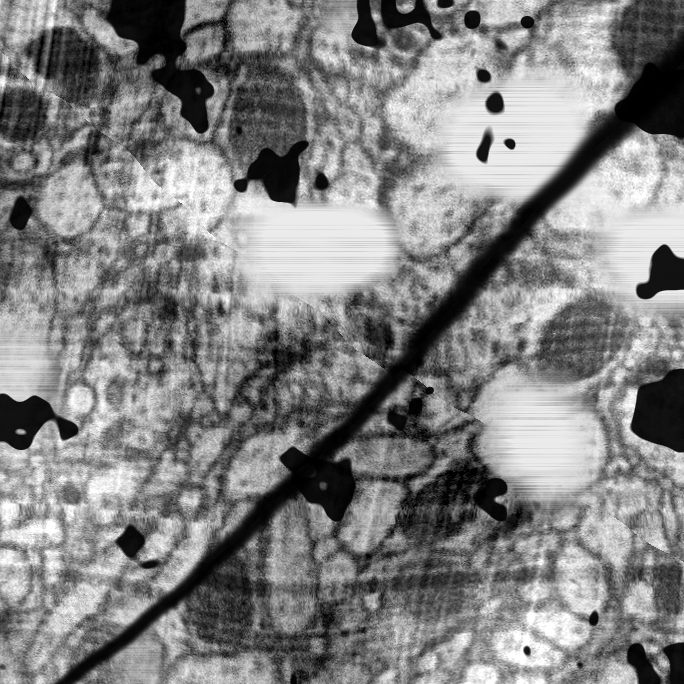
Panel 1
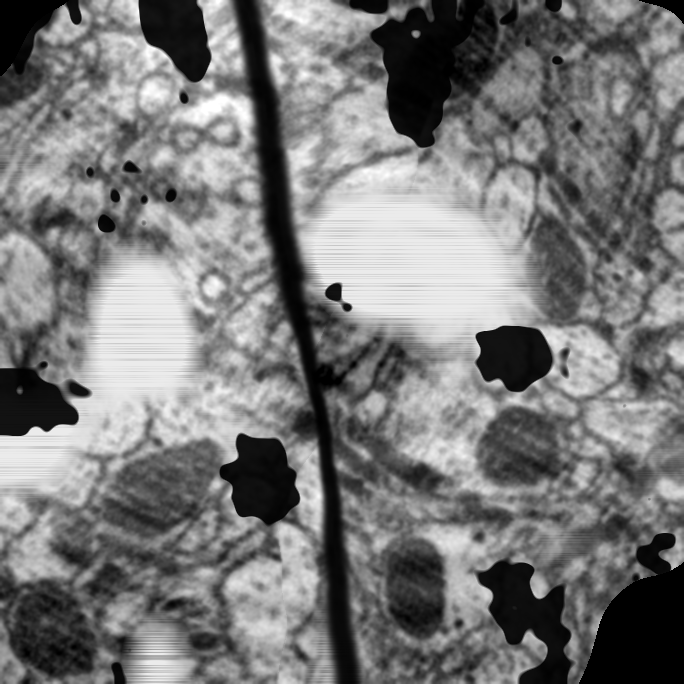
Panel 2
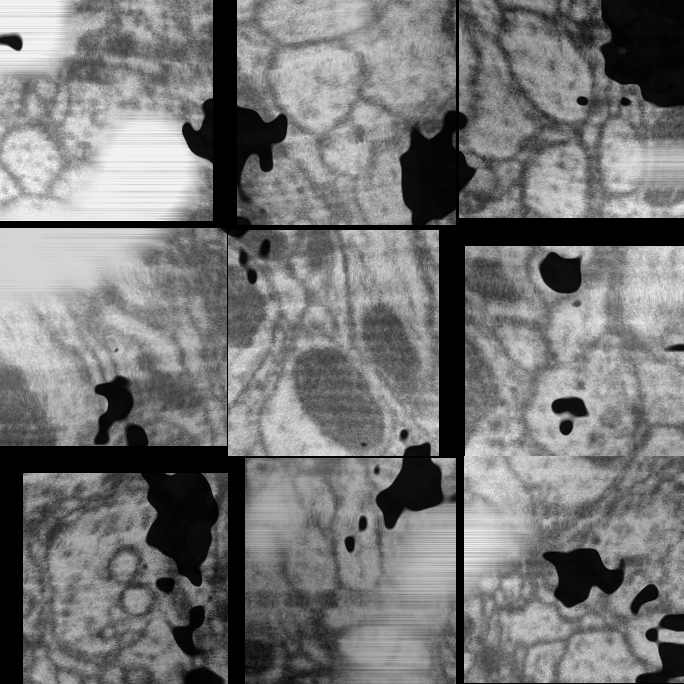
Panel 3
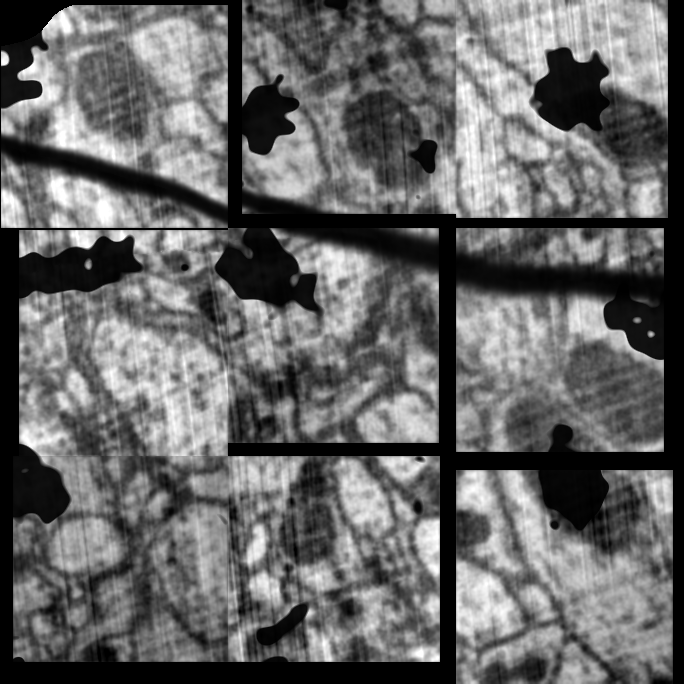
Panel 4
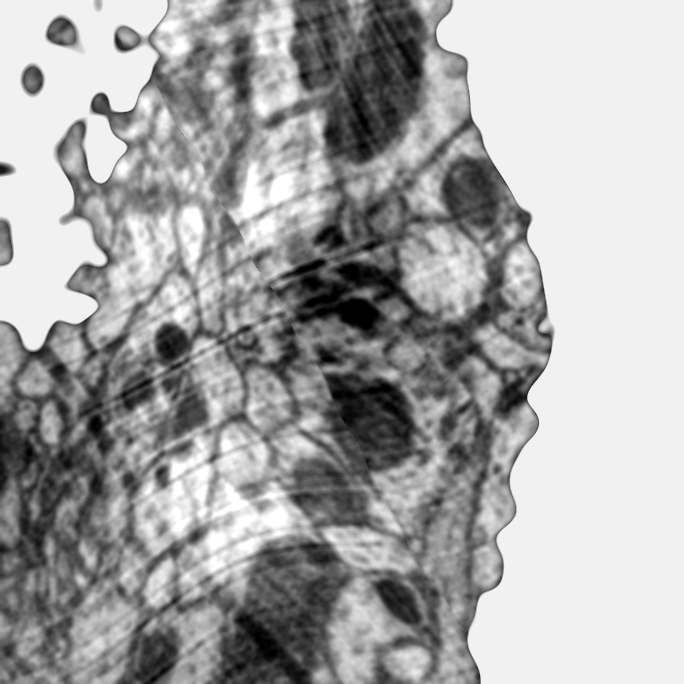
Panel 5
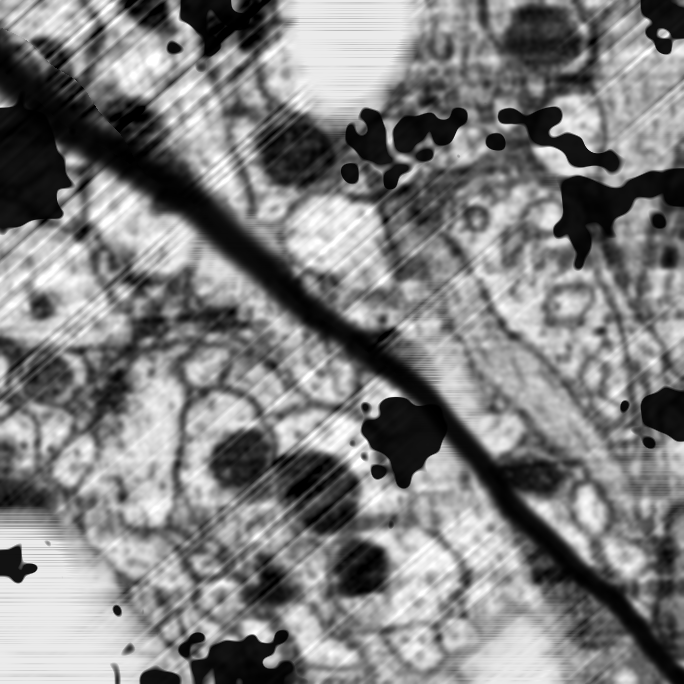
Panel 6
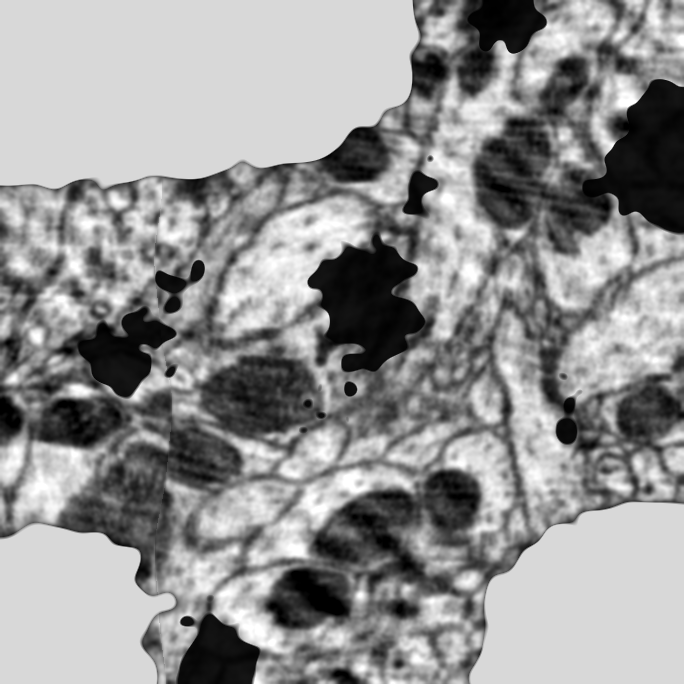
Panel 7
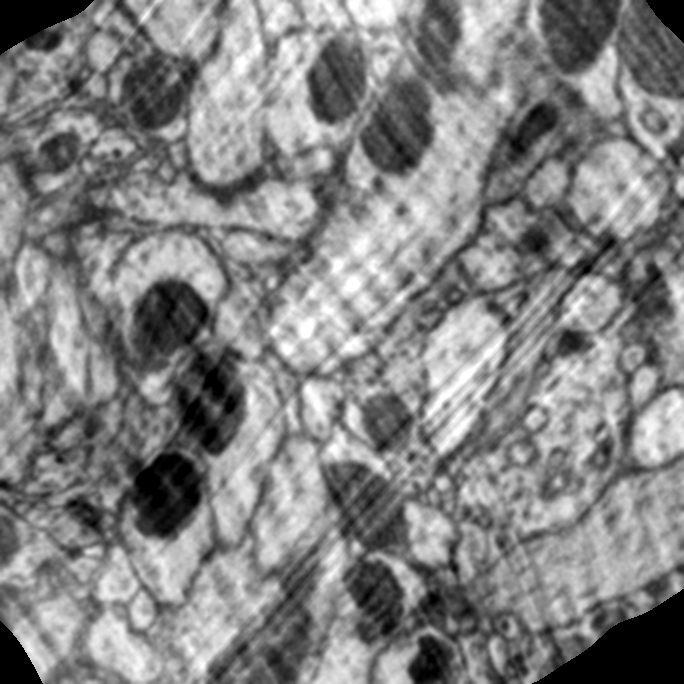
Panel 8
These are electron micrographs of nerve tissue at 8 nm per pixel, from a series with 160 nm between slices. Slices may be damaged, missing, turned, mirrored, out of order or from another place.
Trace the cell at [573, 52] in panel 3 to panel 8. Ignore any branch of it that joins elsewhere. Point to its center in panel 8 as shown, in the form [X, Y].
[621, 187]

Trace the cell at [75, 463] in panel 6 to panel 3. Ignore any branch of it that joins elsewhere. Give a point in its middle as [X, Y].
[315, 491]

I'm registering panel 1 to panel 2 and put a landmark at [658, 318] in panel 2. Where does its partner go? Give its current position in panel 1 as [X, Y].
[564, 523]

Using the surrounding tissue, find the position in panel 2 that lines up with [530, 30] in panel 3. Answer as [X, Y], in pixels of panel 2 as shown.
[255, 640]

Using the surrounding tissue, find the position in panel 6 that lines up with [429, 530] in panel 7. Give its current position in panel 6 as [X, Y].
[267, 499]

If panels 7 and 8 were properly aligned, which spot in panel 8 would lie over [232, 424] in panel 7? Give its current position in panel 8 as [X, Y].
[368, 443]

